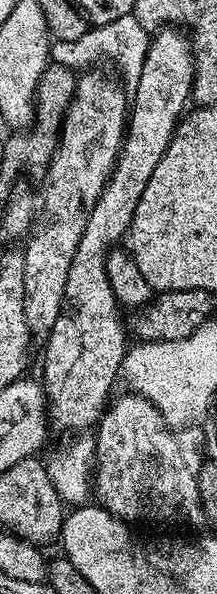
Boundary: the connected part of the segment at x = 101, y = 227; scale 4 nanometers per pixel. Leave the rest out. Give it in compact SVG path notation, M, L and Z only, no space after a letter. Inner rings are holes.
M177 29L158 30L149 40L147 57L143 61L143 73L139 73L139 81L131 91L131 106L127 111L127 126L121 140L121 150L117 152L113 172L105 180L105 188L95 201L92 211L89 212L83 237L79 237L79 245L75 249L71 269L67 269L67 285L63 293L61 312L59 317L55 317L55 325L51 325L51 333L47 337L46 343L49 344L45 347L45 364L41 367L40 378L45 388L47 419L54 432L85 433L100 423L107 400L110 398L109 390L112 389L113 382L118 382L127 342L125 343L125 331L121 328L121 319L117 316L119 304L115 293L111 293L111 281L107 277L105 257L110 249L120 244L117 243L120 239L122 242L128 236L135 205L139 205L139 197L143 197L143 189L147 189L147 181L151 181L151 173L155 173L155 165L159 165L163 153L167 153L169 142L173 140L173 130L186 114L185 102L187 104L190 102L192 93L193 49L190 40Z

